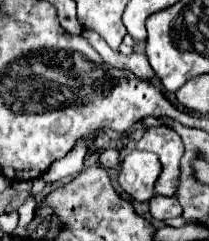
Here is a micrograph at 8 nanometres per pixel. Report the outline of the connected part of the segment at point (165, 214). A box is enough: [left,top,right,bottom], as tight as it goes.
[149,194,181,220]

